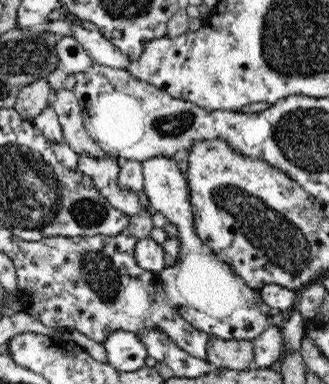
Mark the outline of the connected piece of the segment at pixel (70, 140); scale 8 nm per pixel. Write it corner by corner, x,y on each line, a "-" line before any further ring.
62,89
62,92
56,96
53,110
60,121
65,143
78,153
78,156
86,155
94,159
108,157
120,164
120,157
100,148
88,134
83,123
79,101
71,90

